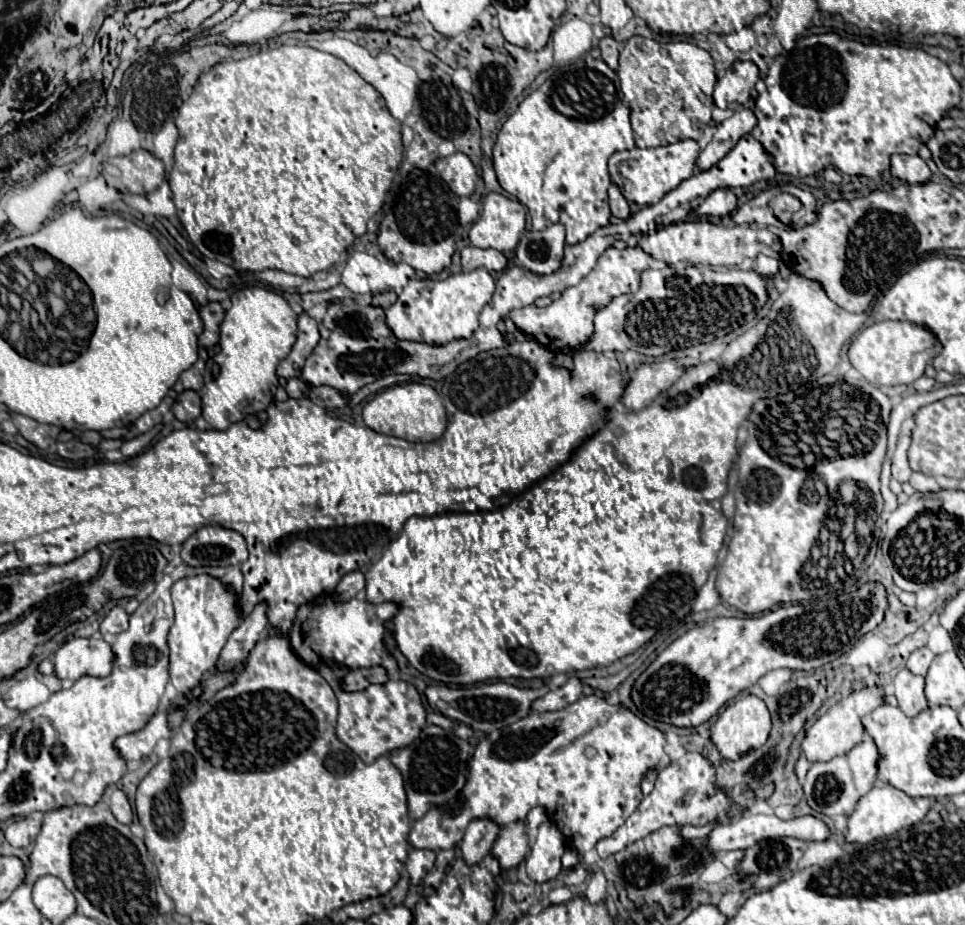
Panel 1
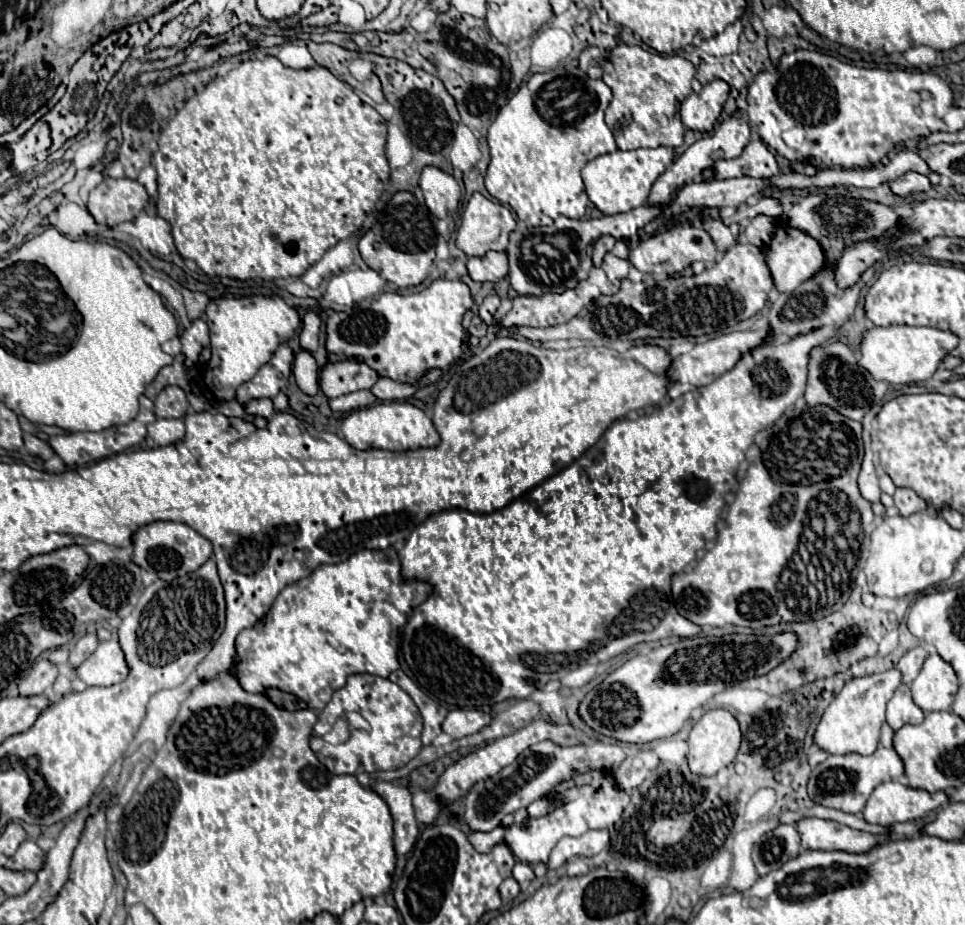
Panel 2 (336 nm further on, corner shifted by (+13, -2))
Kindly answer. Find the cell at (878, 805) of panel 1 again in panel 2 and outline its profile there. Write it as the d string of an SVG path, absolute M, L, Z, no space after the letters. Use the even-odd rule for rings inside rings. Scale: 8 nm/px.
M899 781L881 783L873 795L869 797L863 817L867 823L875 825L893 825L893 823L905 823L905 821L919 821L933 813L937 807L947 805L949 797L945 791L927 793L921 789L913 789Z

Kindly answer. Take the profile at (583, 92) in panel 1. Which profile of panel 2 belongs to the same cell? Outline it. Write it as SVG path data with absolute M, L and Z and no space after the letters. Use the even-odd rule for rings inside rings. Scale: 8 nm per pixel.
M571 63L569 69L559 65L551 71L531 75L489 127L487 143L491 149L491 163L485 175L487 191L501 203L511 205L517 217L533 227L543 225L543 215L551 219L559 215L581 219L589 203L581 179L581 169L591 159L617 151L613 133L603 121L603 113L611 97L611 89L601 79L589 79L579 67L573 67Z

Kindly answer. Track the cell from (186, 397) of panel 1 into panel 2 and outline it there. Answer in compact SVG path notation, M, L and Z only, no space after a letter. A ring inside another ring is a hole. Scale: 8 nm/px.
M175 385L165 387L155 399L155 415L157 417L181 419L181 417L185 417L187 409L189 409L189 401L185 397L185 391Z

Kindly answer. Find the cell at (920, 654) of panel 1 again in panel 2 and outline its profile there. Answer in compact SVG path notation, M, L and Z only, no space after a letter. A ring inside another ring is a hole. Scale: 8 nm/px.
M913 647L911 651L907 651L901 657L901 661L897 663L897 669L903 673L905 683L911 683L919 675L919 671L925 663L925 657L927 657L927 651L923 647Z

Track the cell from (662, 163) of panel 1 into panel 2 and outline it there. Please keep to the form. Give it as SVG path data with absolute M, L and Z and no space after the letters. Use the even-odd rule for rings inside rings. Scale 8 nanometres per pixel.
M671 147L615 151L609 155L601 155L593 161L589 161L581 171L585 189L587 189L587 197L603 215L617 215L617 213L631 211L633 207L641 207L647 201L651 185L667 169L667 165L671 161L673 161Z

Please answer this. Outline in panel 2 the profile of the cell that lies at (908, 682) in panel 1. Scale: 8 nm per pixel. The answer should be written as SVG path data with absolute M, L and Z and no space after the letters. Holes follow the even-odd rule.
M899 685L891 701L887 703L887 723L891 725L893 731L897 731L897 727L903 727L907 723L917 725L921 721L923 721L923 711L913 703L909 687Z

